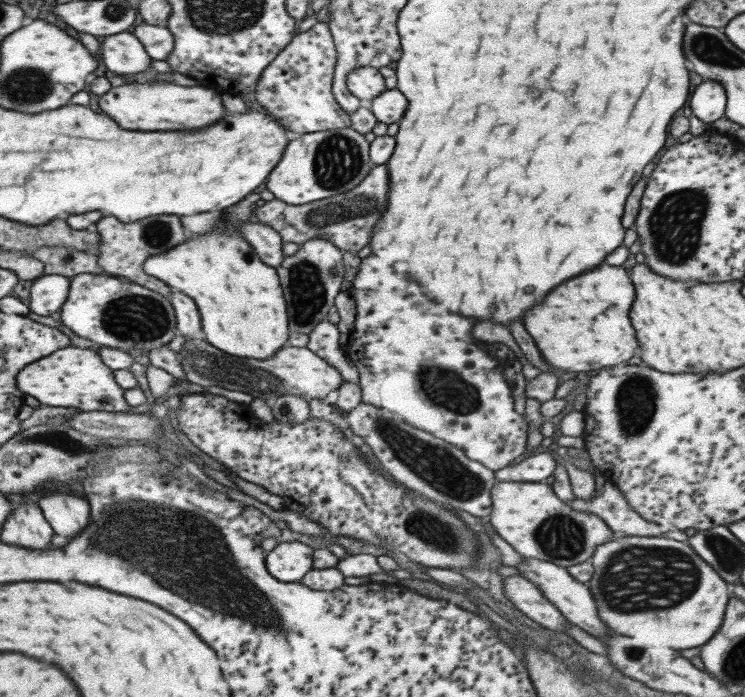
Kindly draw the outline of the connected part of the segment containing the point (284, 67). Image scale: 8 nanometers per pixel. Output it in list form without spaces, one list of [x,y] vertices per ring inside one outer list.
[[[316,22],[307,32],[297,33],[255,82],[255,106],[279,119],[291,132],[309,134],[350,126],[347,112],[337,104],[331,92],[336,50],[326,22]]]

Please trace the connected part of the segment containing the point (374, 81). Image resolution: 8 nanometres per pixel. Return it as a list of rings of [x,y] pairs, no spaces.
[[[371,66],[353,67],[353,70],[347,73],[345,82],[349,93],[364,104],[386,89],[381,73]]]

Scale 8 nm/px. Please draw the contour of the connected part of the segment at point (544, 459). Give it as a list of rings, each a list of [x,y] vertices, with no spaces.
[[[539,450],[526,456],[517,464],[493,471],[499,482],[544,482],[555,470],[556,460],[546,450]]]

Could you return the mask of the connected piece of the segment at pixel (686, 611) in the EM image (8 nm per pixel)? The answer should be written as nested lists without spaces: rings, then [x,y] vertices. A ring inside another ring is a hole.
[[[625,536],[619,540],[609,540],[593,550],[589,561],[593,574],[587,587],[593,595],[599,619],[617,634],[643,638],[651,644],[675,650],[700,647],[717,632],[728,601],[727,583],[687,544],[665,536]],[[651,602],[663,602],[665,606],[651,606]]]

